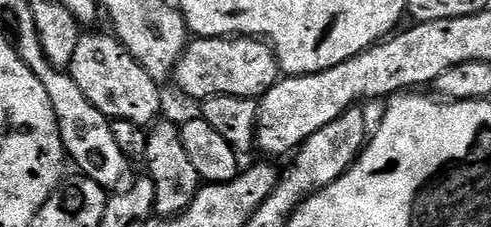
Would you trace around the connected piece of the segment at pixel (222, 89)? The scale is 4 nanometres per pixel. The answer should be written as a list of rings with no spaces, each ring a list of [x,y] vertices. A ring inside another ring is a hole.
[[[204,36],[188,43],[177,62],[173,84],[196,102],[210,96],[261,98],[281,79],[275,49],[262,38],[250,36]]]

